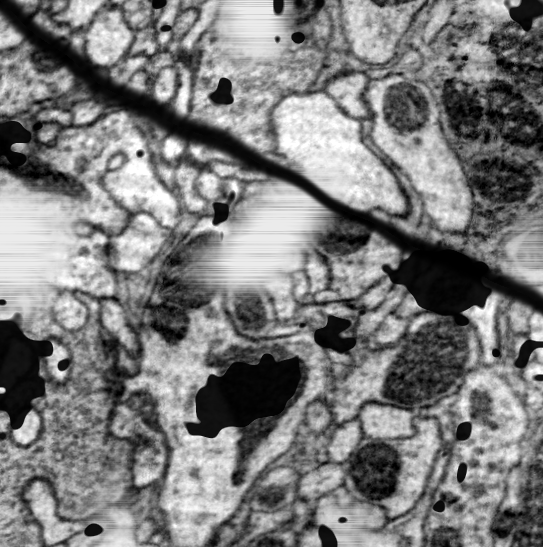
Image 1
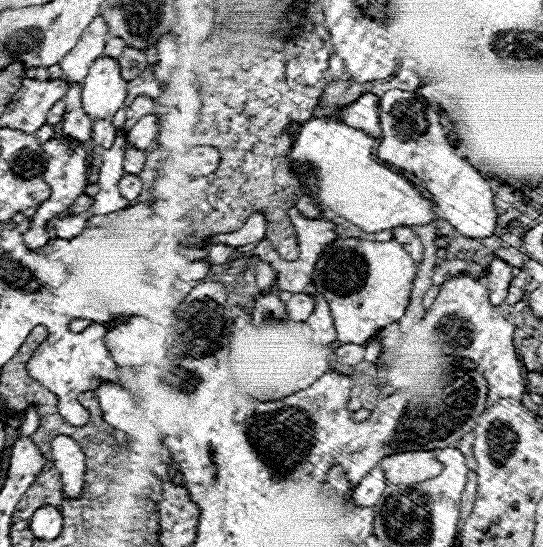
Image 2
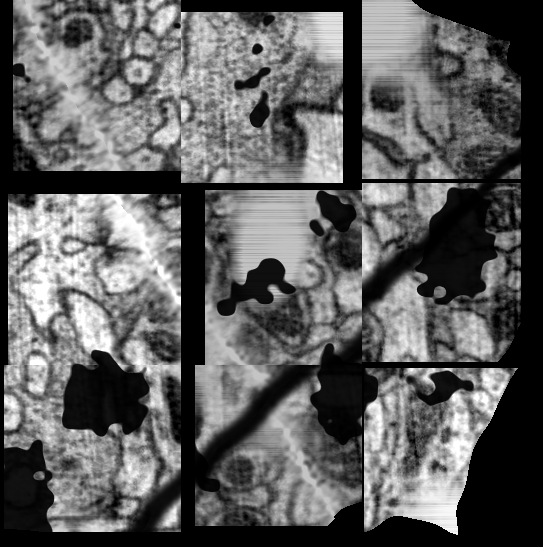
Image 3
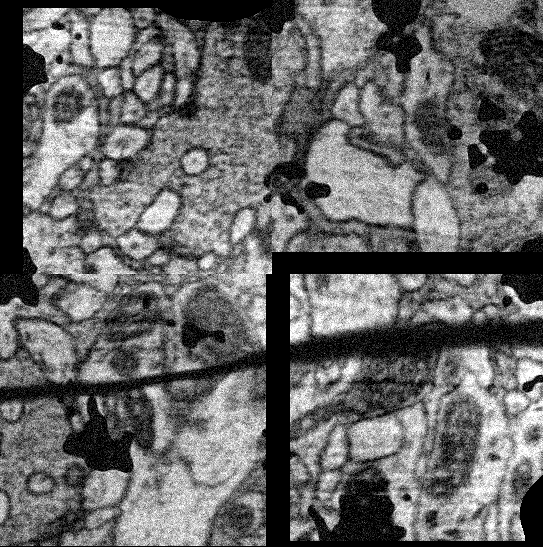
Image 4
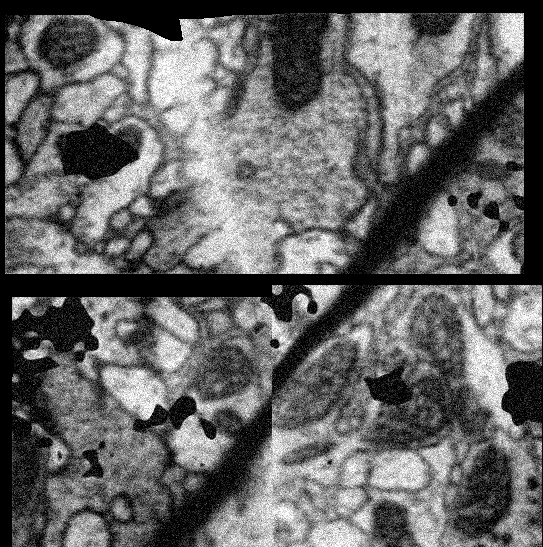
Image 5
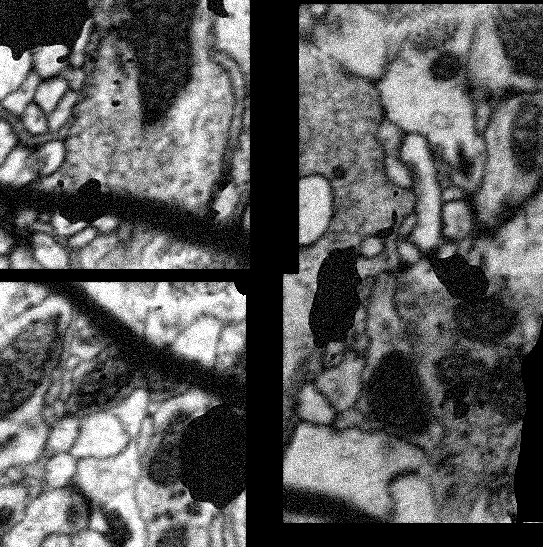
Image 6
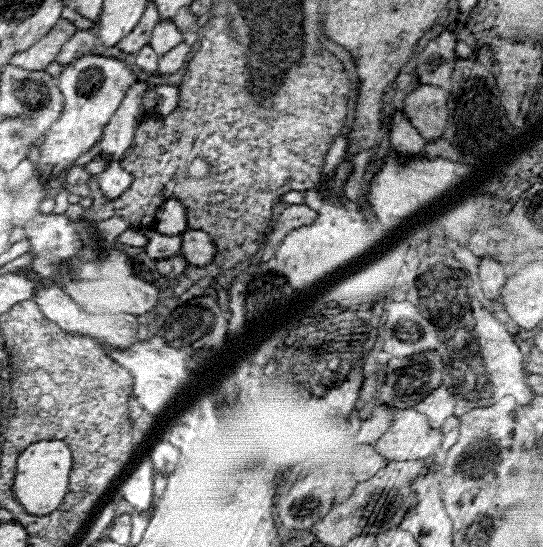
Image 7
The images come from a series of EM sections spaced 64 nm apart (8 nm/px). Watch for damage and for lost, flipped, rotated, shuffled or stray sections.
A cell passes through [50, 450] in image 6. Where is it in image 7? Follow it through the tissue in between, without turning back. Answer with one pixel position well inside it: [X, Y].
[372, 428]

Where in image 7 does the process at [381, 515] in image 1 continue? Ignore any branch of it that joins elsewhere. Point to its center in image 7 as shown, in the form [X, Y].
[397, 544]

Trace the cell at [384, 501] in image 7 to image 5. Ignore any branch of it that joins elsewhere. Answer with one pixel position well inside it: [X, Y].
[343, 537]

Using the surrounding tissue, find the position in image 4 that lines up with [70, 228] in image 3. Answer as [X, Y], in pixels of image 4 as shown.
[60, 271]

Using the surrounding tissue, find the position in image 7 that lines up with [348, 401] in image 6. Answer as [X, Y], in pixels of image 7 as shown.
[433, 124]

